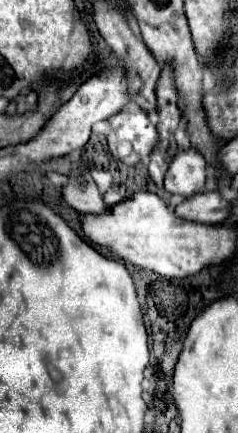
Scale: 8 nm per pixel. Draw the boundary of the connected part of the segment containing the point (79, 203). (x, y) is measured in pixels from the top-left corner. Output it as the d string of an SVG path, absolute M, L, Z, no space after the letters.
M83 175L83 179L69 179L69 185L63 187L63 199L81 215L103 215L107 211L103 193L97 189L91 175Z

